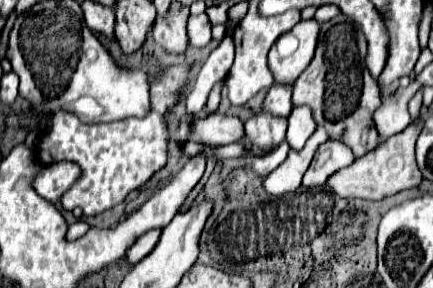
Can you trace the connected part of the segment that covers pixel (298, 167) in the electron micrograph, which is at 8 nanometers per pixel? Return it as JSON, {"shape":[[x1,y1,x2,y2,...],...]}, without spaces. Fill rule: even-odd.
{"shape":[[317,126,317,130,311,134,303,150,289,150,287,160,265,178,265,190,273,196,283,196,297,190,317,148,327,140,331,140,327,130,323,130,323,126]]}

